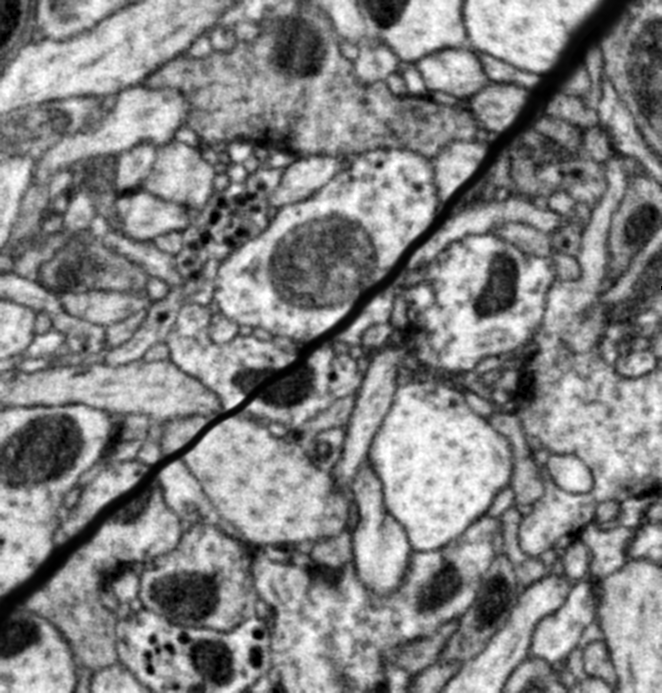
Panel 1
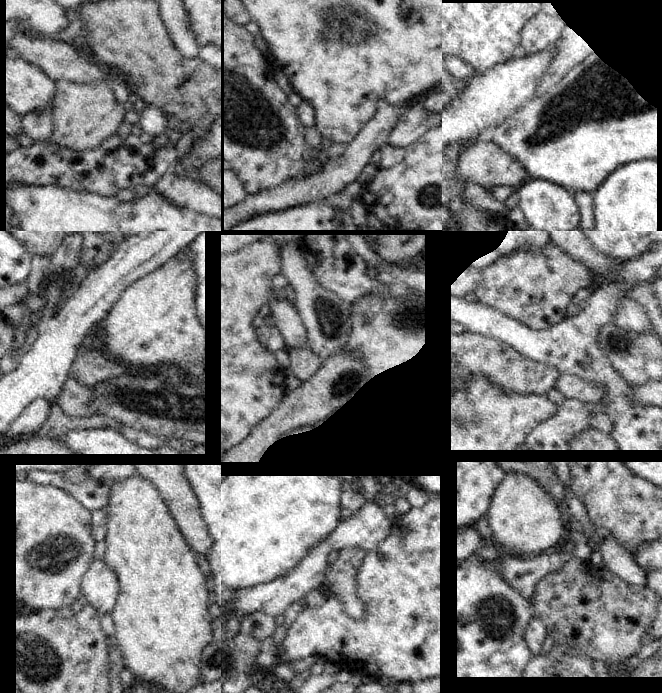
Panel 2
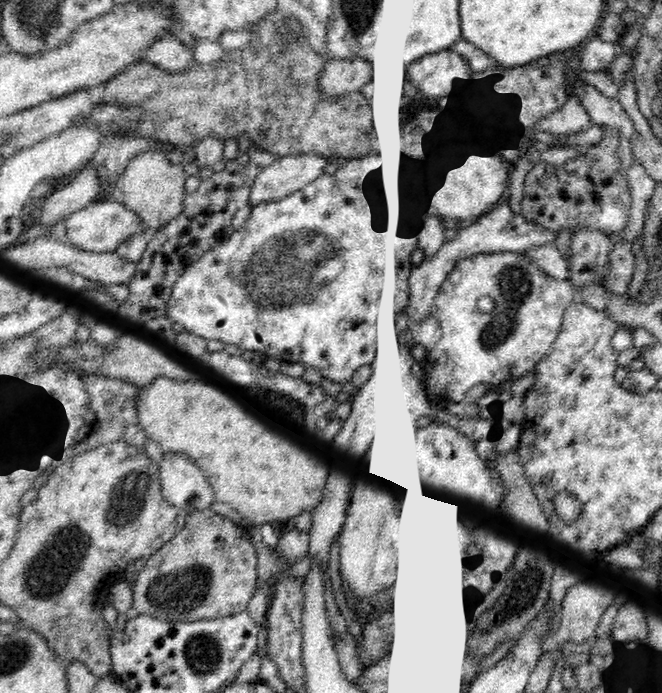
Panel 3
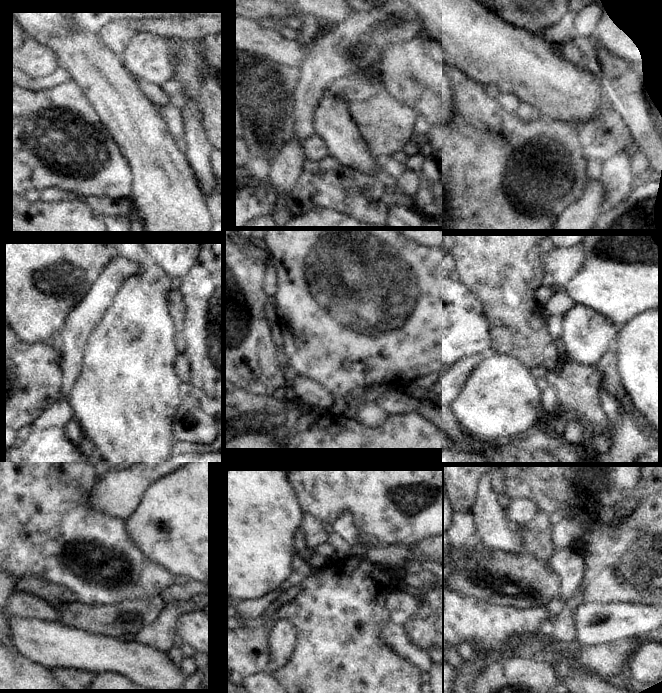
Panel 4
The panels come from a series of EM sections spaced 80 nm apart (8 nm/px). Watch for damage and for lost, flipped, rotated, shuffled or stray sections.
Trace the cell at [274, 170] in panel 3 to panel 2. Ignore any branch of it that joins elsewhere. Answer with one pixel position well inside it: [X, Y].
[182, 192]

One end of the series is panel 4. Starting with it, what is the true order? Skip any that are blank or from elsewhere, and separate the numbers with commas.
4, 1, 3, 2

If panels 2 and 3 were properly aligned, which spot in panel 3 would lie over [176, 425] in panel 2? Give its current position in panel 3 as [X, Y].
[516, 626]

